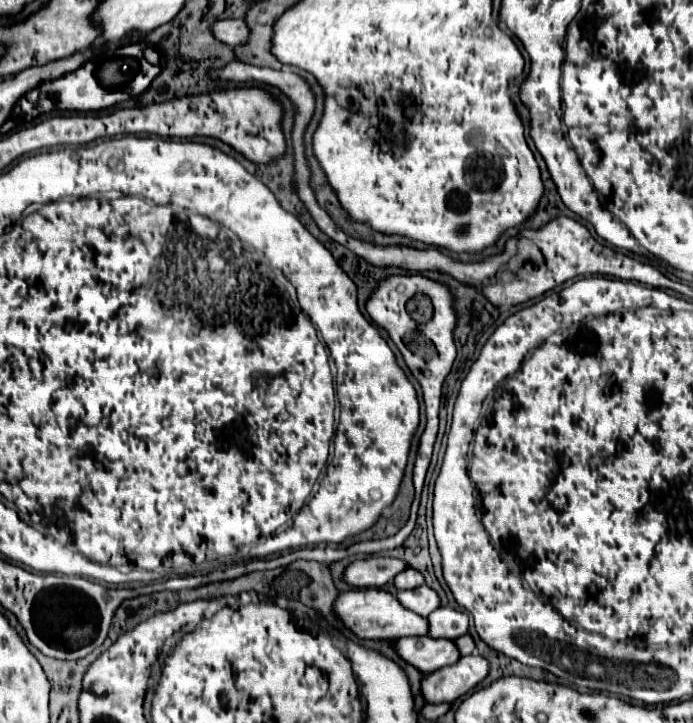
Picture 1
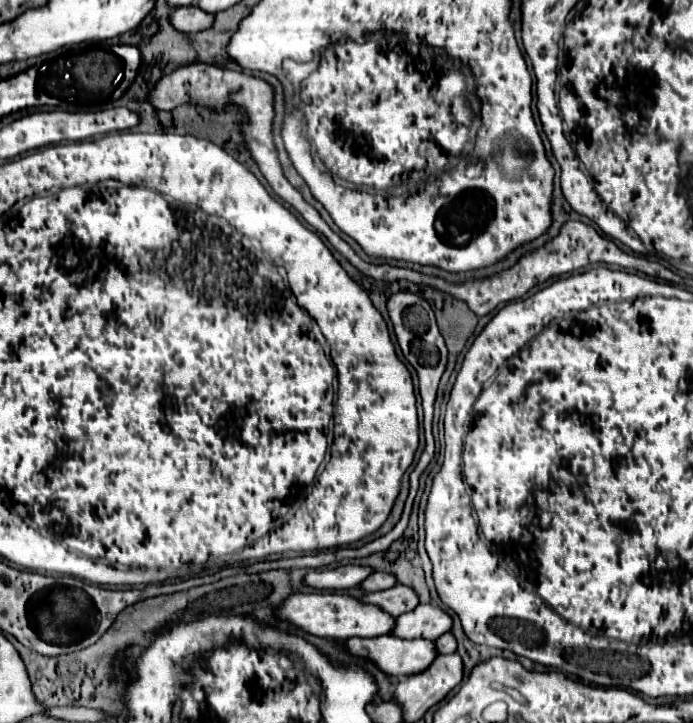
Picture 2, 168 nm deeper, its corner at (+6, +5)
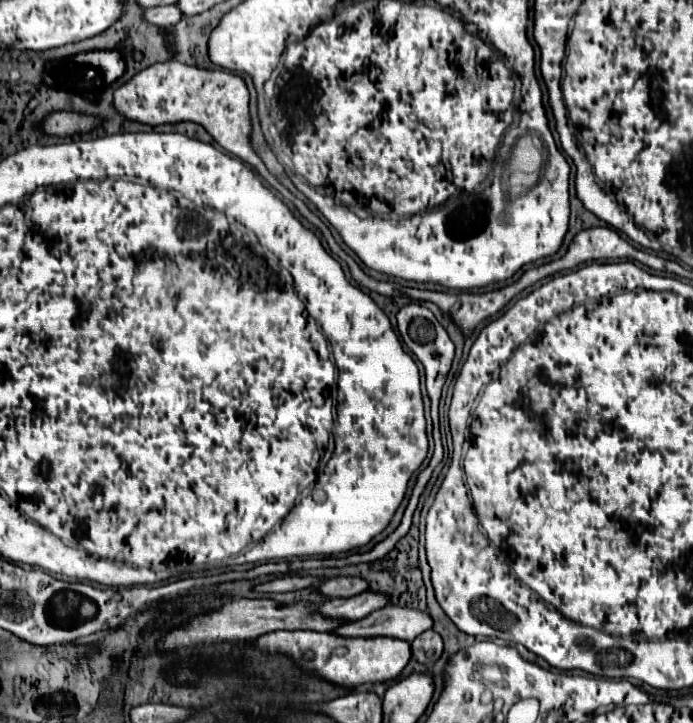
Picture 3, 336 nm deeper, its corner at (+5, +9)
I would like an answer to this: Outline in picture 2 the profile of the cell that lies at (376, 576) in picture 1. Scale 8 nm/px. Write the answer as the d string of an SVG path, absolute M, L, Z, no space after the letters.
M340 566L334 570L310 570L302 582L308 588L342 590L342 588L354 588L356 584L360 584L360 580L368 578L370 574L372 574L372 568Z

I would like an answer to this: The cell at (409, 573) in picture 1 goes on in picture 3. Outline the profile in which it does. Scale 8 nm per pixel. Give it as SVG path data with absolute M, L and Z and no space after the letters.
M347 576L347 578L329 578L325 580L319 590L329 598L349 598L355 594L361 594L369 588L367 580L359 576Z

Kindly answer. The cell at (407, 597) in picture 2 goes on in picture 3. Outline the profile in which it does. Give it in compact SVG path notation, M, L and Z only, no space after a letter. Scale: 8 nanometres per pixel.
M361 592L351 598L331 598L319 606L319 612L329 618L345 618L345 620L361 620L371 612L385 608L391 604L391 596L381 592Z

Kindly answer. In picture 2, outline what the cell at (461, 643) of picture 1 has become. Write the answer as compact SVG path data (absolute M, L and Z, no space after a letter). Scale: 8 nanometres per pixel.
M450 632L440 636L434 644L436 644L436 652L438 654L454 654L456 652L456 638Z

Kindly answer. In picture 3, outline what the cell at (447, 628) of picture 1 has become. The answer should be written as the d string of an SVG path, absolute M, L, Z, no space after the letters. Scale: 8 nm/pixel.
M389 606L379 612L371 612L363 620L347 622L343 628L337 628L337 634L343 636L391 636L405 642L411 642L421 632L433 628L433 618L429 610L419 608L401 608Z

